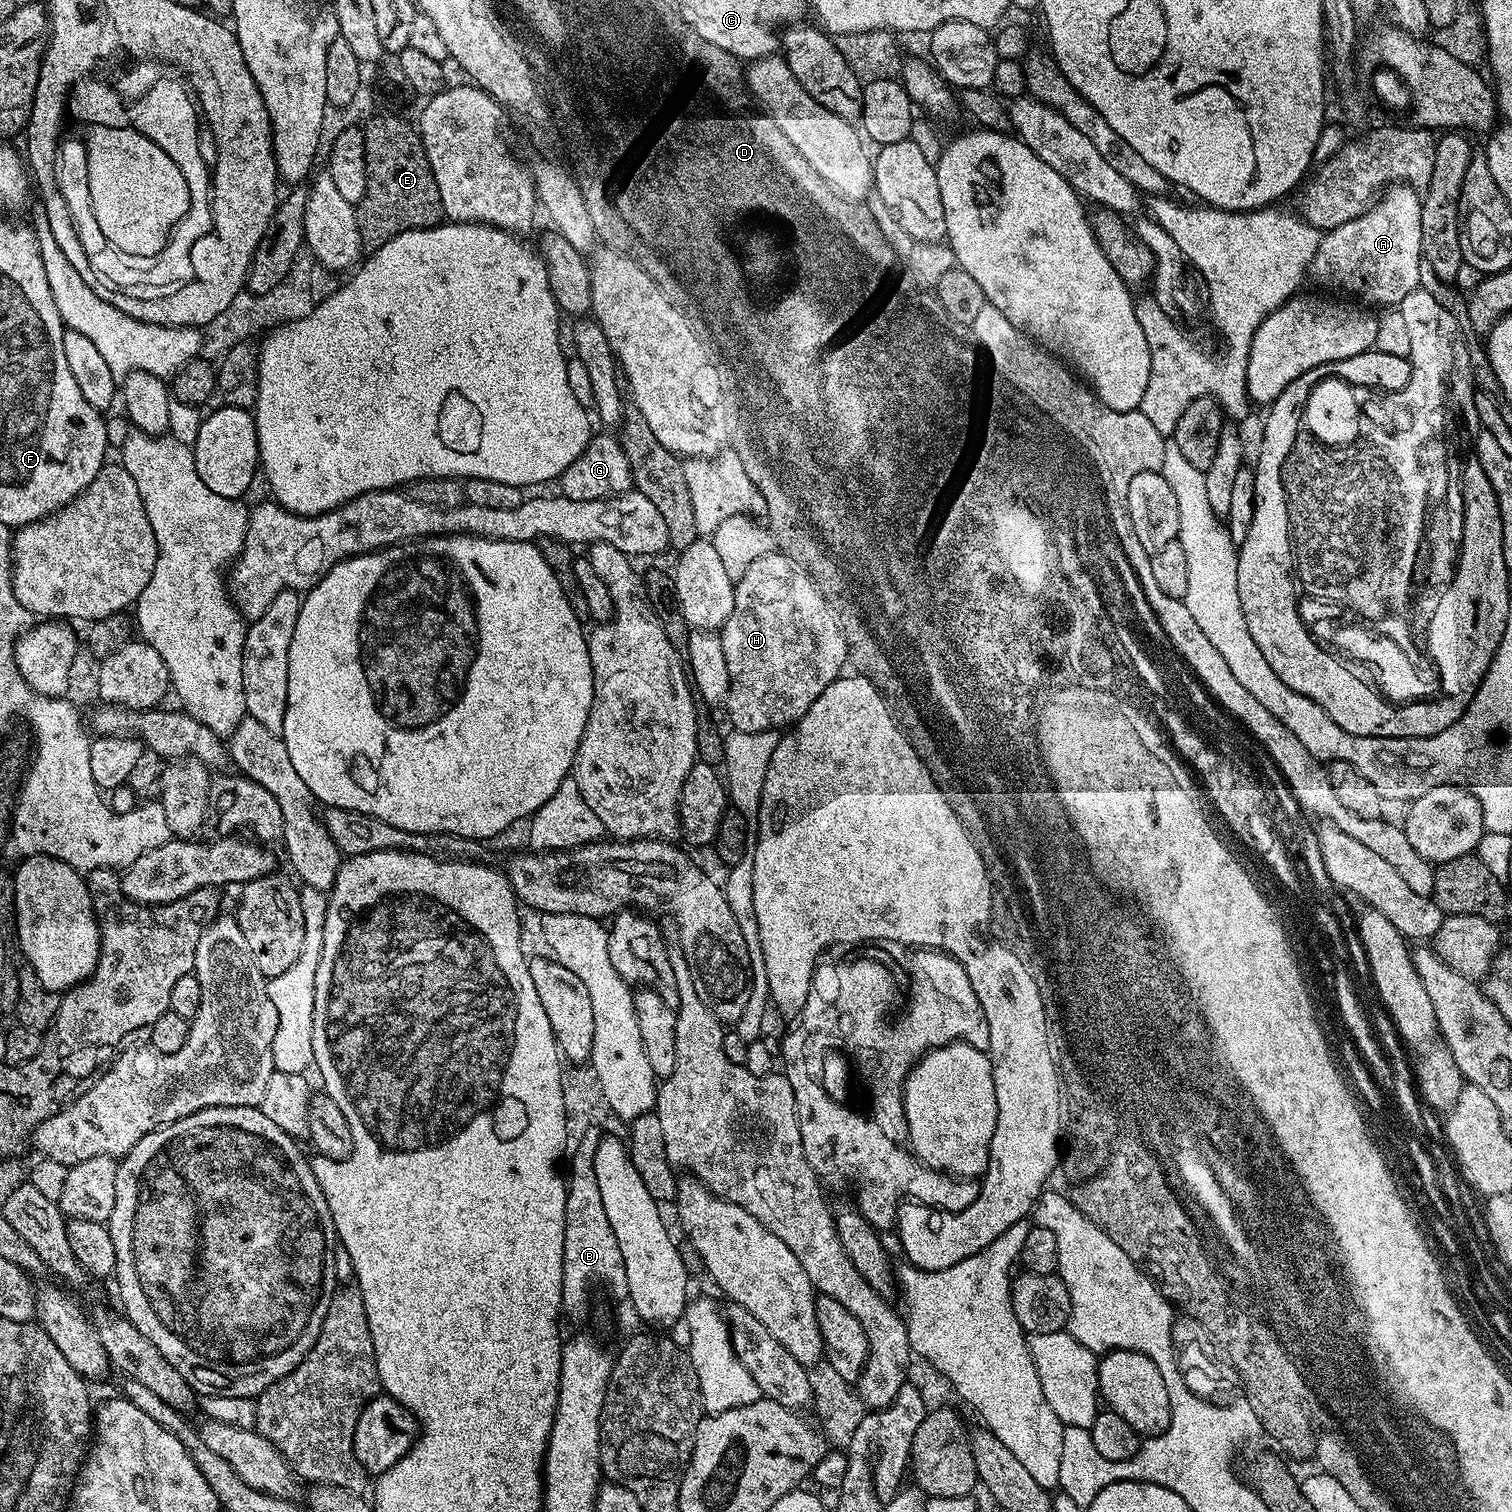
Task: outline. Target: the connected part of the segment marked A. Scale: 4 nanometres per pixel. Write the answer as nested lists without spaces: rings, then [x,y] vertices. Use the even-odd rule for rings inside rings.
[[[1393,184],[1383,189],[1379,199],[1369,204],[1361,216],[1342,222],[1342,226],[1337,228],[1327,229],[1321,235],[1320,245],[1312,259],[1311,279],[1329,288],[1332,291],[1329,293],[1351,298],[1364,306],[1388,310],[1400,305],[1406,294],[1420,287],[1421,199],[1411,184]]]

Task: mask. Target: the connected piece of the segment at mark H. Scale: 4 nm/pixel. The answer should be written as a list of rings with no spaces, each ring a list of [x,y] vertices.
[[[780,551],[754,558],[746,566],[746,574],[734,584],[734,610],[719,629],[722,654],[726,654],[726,670],[730,674],[728,687],[728,720],[737,732],[770,732],[797,724],[814,706],[818,694],[839,680],[850,658],[844,654],[844,642],[839,628],[827,610],[827,599],[810,574],[802,570]]]

